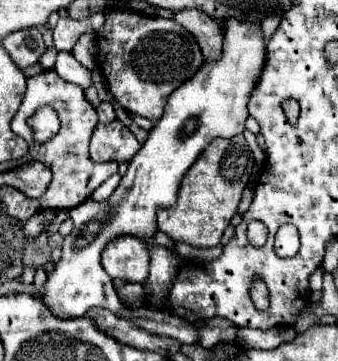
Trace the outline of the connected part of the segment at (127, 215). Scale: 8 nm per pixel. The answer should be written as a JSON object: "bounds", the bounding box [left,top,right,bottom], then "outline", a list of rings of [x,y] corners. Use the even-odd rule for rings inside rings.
{"bounds":[41,19,265,345],"outline":[[[225,19],[221,23],[225,29],[221,59],[215,63],[209,59],[203,61],[203,67],[187,83],[183,83],[179,91],[171,93],[163,117],[149,131],[141,151],[129,161],[129,169],[109,201],[95,203],[87,199],[87,203],[81,203],[69,211],[75,227],[65,237],[63,257],[59,263],[55,263],[55,269],[47,273],[41,295],[43,303],[55,317],[77,319],[93,307],[103,307],[123,319],[129,319],[133,325],[143,327],[149,333],[167,335],[187,345],[199,343],[197,327],[169,311],[139,309],[139,313],[129,311],[127,315],[127,307],[123,307],[117,293],[111,291],[111,277],[101,267],[101,251],[111,239],[119,235],[135,235],[143,241],[153,237],[157,231],[157,209],[175,205],[181,179],[195,163],[199,153],[215,137],[231,139],[243,133],[245,121],[249,117],[247,103],[265,67],[265,37],[259,23],[239,23],[237,19]]]}

